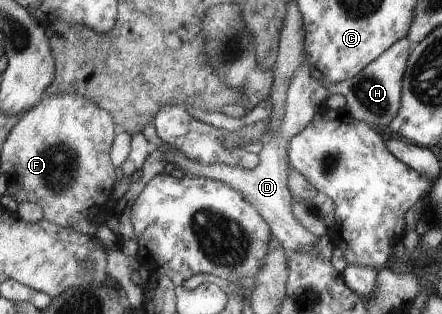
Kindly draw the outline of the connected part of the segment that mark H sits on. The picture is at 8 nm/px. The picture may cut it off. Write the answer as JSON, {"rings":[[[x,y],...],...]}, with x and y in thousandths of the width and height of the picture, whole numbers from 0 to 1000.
{"rings":[[[916,115],[889,137],[857,185],[835,201],[812,239],[785,252],[771,268],[749,268],[744,293],[776,299],[783,312],[781,350],[810,385],[844,395],[846,411],[871,411],[894,382],[907,318],[907,248],[914,245],[921,194],[934,153],[932,127]]]}

